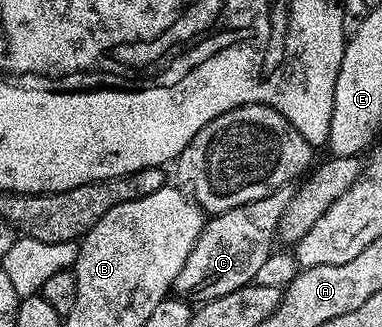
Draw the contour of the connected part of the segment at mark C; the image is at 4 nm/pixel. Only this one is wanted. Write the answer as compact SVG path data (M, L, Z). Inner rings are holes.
M285 186L268 197L260 197L260 201L248 201L211 214L196 245L192 245L192 253L188 253L188 261L184 261L184 269L180 269L173 290L179 296L195 295L202 301L224 297L224 293L232 293L253 283L256 272L275 250L274 239L276 243L280 217L284 217L284 209L288 209L291 194L291 188Z

